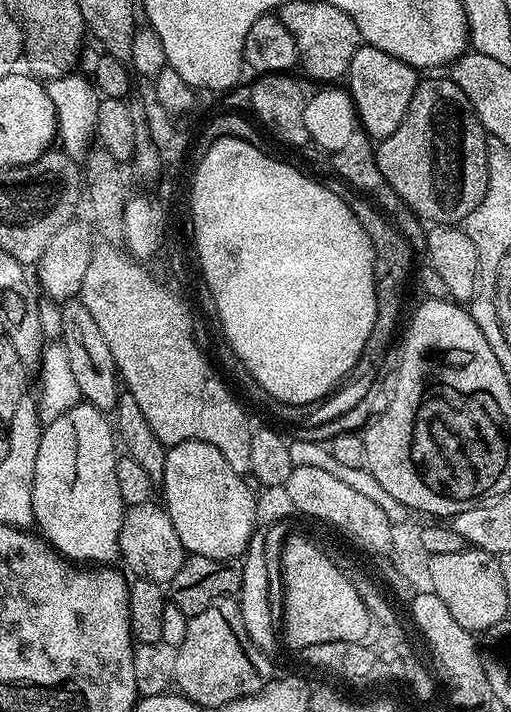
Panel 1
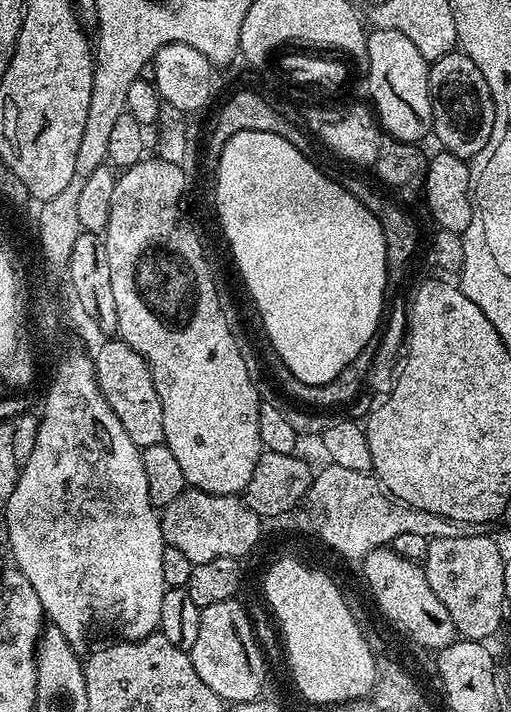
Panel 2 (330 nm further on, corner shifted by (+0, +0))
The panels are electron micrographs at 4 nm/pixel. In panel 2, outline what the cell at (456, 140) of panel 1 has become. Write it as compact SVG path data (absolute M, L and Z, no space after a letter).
M453 50L442 58L431 61L428 69L428 85L432 95L432 132L440 139L439 147L445 152L471 158L477 156L494 130L494 98L482 70L470 62L464 52Z

